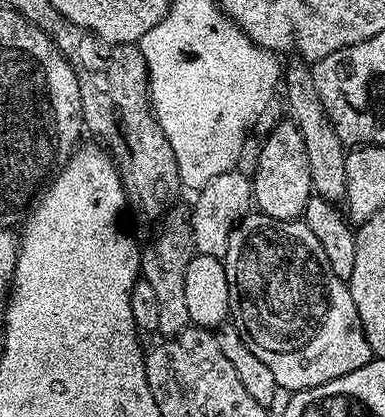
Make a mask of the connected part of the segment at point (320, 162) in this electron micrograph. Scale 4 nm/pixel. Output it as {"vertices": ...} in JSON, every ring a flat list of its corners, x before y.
{"vertices":[[304,64,287,67,286,84,288,80,287,117,302,132,302,144,306,144,306,161,310,164,310,180,312,193,317,198,325,198,327,202,340,204,344,201,346,192,346,147,338,136,334,124,326,116,322,104,316,98,312,75,309,67]]}

